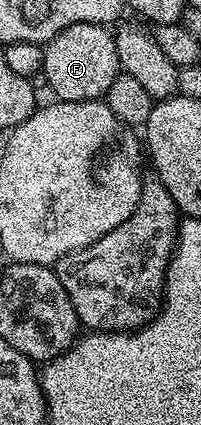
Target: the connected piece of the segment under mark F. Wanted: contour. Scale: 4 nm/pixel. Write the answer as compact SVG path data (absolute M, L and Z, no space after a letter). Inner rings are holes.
M73 24L60 34L56 34L45 45L44 66L42 71L48 76L48 89L55 92L58 100L68 102L84 102L85 100L102 100L106 95L108 86L116 82L120 75L118 66L118 47L114 41L111 29L101 24Z

